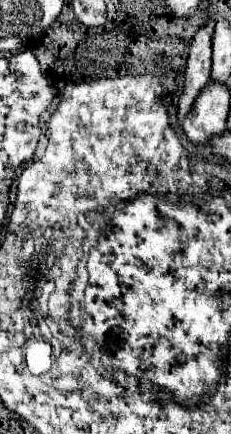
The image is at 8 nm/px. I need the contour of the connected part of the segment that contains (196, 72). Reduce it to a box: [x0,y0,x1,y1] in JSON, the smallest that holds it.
[178,20,214,122]

